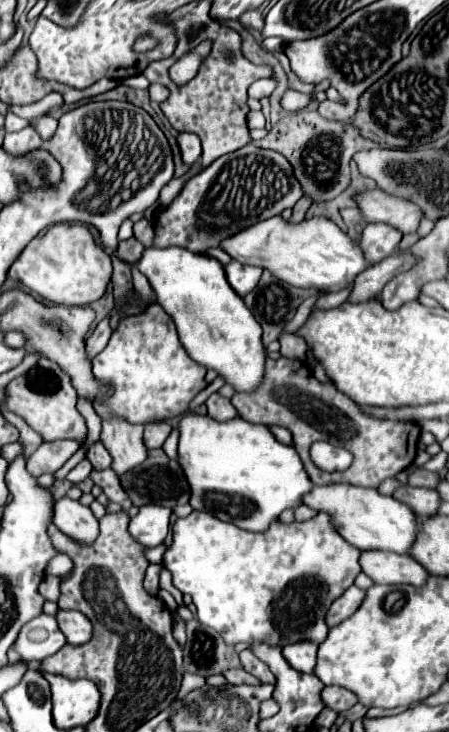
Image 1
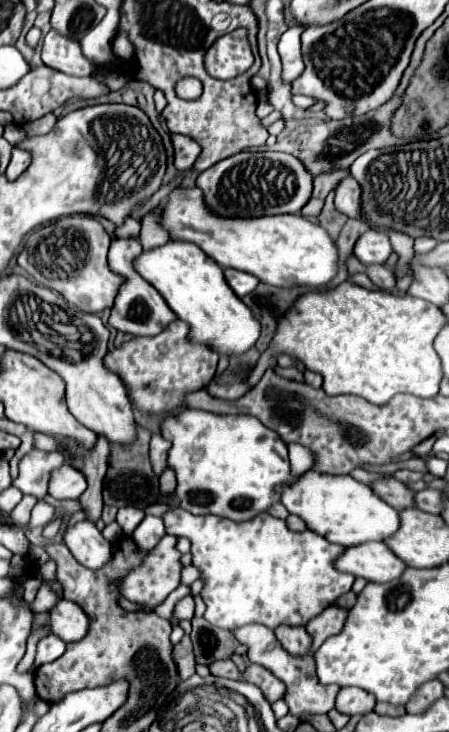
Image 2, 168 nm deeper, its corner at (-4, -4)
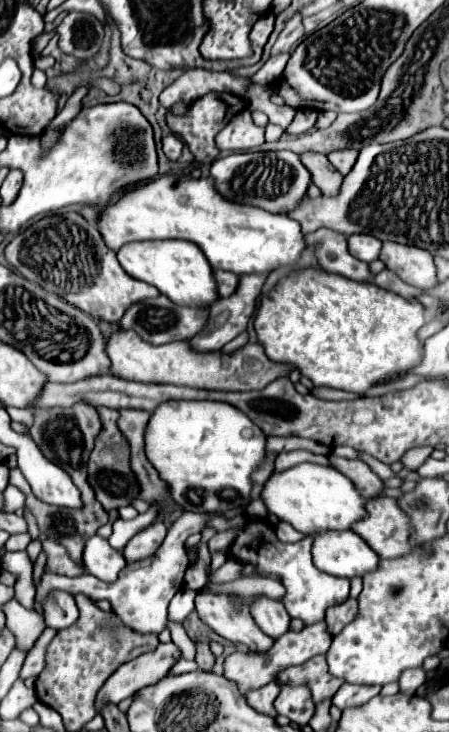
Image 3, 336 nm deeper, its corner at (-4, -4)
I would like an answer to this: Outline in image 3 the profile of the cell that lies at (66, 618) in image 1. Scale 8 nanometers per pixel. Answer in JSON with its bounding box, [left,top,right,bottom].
[43,593,79,631]

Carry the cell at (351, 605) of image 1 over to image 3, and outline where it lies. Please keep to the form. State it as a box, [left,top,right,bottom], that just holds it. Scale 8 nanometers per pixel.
[225,621,331,693]

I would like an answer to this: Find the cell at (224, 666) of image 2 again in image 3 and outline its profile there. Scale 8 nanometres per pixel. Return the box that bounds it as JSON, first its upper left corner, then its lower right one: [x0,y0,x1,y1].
[195,643,215,671]

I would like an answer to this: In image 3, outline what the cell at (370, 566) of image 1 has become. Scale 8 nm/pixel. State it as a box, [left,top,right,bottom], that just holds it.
[313,533,379,577]

